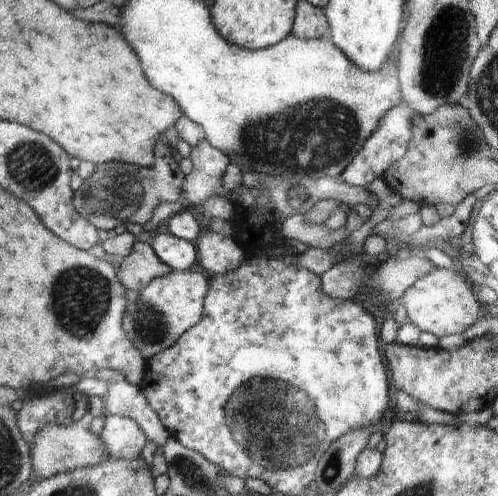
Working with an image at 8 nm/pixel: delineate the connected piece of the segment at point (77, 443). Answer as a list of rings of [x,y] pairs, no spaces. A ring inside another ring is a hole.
[[[86,414],[73,424],[62,427],[61,425],[45,425],[35,437],[33,451],[33,466],[36,474],[42,479],[50,479],[61,473],[73,472],[78,468],[97,466],[109,458],[108,448],[104,436],[96,436],[90,431],[90,416]]]

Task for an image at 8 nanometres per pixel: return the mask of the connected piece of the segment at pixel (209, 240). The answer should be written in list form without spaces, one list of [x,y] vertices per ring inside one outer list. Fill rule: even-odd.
[[[209,231],[198,240],[197,260],[208,277],[220,275],[240,267],[245,260],[246,251],[234,237],[222,237]]]

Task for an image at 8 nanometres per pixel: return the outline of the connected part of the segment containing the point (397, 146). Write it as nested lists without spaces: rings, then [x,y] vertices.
[[[404,102],[389,109],[378,122],[377,128],[372,132],[372,135],[360,148],[352,163],[339,175],[338,180],[356,187],[366,188],[374,179],[382,178],[394,162],[406,155],[412,137],[411,121],[414,116],[415,114]]]

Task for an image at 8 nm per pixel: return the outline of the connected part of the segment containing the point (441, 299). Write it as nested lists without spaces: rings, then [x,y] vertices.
[[[436,267],[434,271],[416,280],[406,290],[402,300],[408,312],[407,320],[421,332],[432,333],[438,339],[464,333],[477,322],[482,308],[468,281],[462,273]]]

